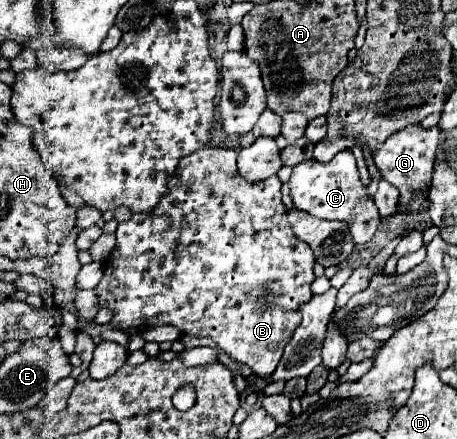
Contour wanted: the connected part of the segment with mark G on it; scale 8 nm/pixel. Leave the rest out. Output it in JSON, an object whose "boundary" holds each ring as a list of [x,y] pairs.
{"boundary":[[[408,125],[406,129],[390,135],[376,151],[374,151],[374,163],[380,169],[382,177],[390,181],[400,191],[400,203],[406,205],[410,197],[422,189],[432,179],[432,165],[436,157],[436,147],[440,141],[438,127],[422,129],[420,125]]]}

